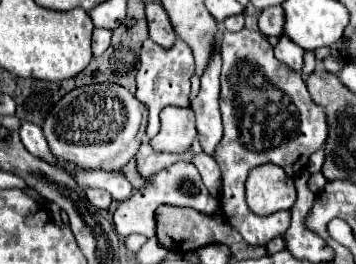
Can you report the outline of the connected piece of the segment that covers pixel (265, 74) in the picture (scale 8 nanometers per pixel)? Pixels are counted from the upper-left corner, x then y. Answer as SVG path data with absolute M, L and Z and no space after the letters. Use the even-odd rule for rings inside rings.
M260 31L225 32L221 55L220 111L224 137L214 151L214 161L222 171L224 185L220 205L226 221L244 237L244 241L250 245L266 245L270 239L286 233L290 227L290 211L258 217L244 201L244 181L254 167L264 163L274 163L290 175L304 169L308 165L308 157L326 141L326 115L310 99L302 75L288 69L274 57L272 45ZM236 65L238 73L232 73Z

